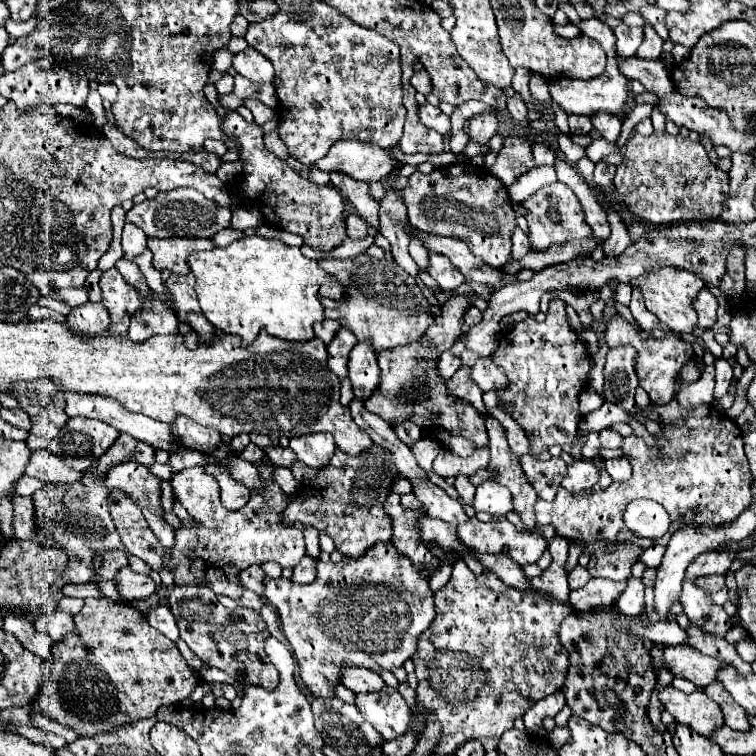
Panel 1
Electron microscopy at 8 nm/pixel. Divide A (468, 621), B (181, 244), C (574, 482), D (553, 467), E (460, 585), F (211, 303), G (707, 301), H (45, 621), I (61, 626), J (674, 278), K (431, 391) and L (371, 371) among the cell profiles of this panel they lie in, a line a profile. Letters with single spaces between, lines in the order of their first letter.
A E
B
C
D
F
G
H I
J
K
L

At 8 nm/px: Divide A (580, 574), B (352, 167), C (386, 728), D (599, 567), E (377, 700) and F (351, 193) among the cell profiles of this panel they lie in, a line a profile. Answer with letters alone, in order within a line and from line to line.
A
B
C E
D
F

